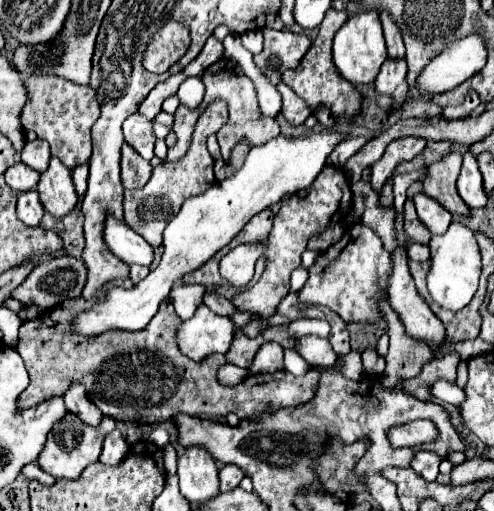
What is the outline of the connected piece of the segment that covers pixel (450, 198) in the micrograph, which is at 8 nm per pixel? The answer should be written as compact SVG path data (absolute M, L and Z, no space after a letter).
M450 152L444 160L430 164L428 178L422 182L424 192L438 200L448 212L460 214L460 216L470 216L468 206L462 202L462 198L456 192L456 178L460 174L462 166L462 154L460 152Z

